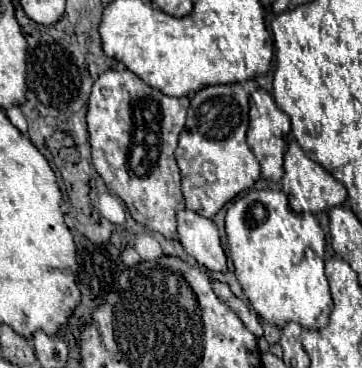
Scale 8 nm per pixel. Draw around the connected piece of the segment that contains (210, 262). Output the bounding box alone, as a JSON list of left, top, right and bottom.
[177,208,227,272]

